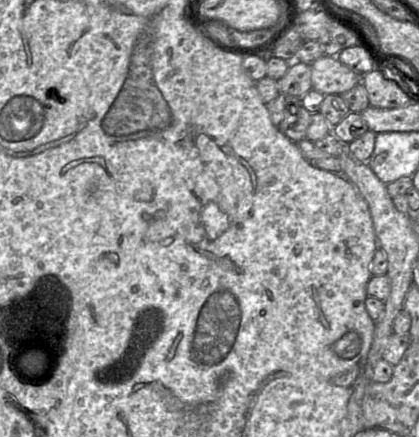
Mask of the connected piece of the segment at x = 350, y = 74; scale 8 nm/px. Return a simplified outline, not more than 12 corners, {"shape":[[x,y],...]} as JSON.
{"shape":[[323,55],[311,67],[312,88],[341,95],[363,75]]}

